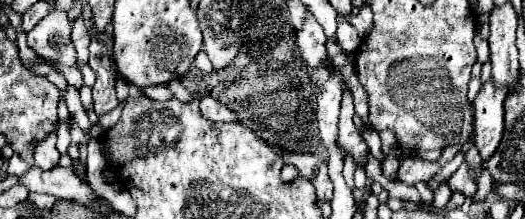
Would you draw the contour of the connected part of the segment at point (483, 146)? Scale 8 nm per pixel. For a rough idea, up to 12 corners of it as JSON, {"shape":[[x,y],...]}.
{"shape":[[481,86],[473,100],[475,146],[487,160],[503,136],[507,88]]}

